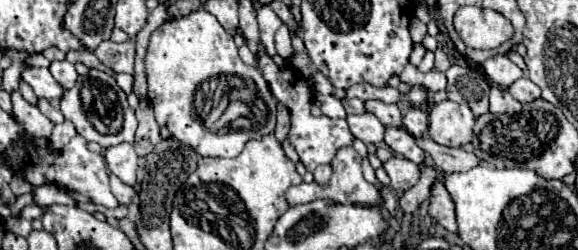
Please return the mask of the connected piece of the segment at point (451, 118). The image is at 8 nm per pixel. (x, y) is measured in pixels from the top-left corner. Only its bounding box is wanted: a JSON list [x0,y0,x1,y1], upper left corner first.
[428,100,476,148]

